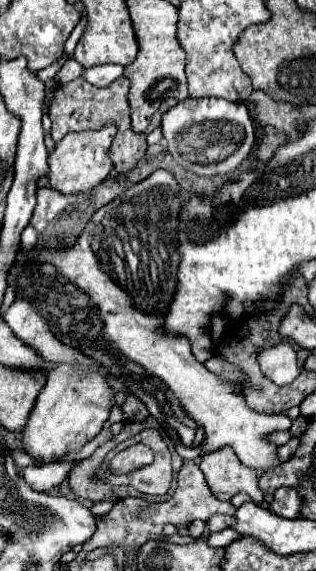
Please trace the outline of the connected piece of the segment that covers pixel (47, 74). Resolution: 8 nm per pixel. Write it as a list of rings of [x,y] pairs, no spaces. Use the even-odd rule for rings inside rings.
[[[64,55],[64,57],[60,57],[56,63],[52,63],[50,67],[46,67],[46,69],[42,69],[42,71],[38,71],[36,75],[40,77],[40,81],[52,81],[54,77],[56,77],[56,73],[62,69],[62,65],[68,61],[68,59],[72,59],[72,55]]]

